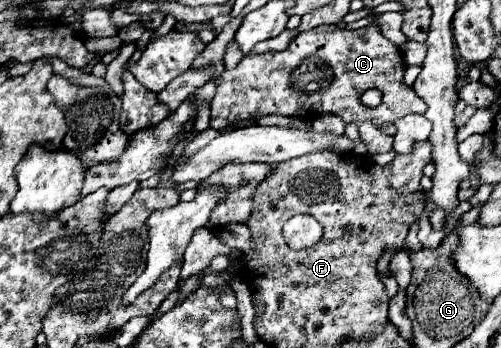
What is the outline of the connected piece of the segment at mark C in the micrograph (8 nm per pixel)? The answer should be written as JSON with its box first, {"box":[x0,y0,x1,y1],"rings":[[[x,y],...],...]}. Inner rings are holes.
{"box":[210,26,426,130],"rings":[[[318,26],[300,32],[282,52],[248,54],[234,70],[224,70],[218,80],[218,92],[210,104],[210,128],[222,130],[232,120],[248,120],[266,114],[298,116],[304,120],[336,114],[344,122],[356,124],[370,118],[374,126],[380,128],[384,122],[394,122],[410,112],[426,112],[426,102],[402,82],[404,70],[406,66],[400,50],[390,44],[376,26],[350,32],[338,26]],[[368,88],[382,90],[382,101],[377,107],[383,108],[366,108],[360,104],[358,98]]]}

